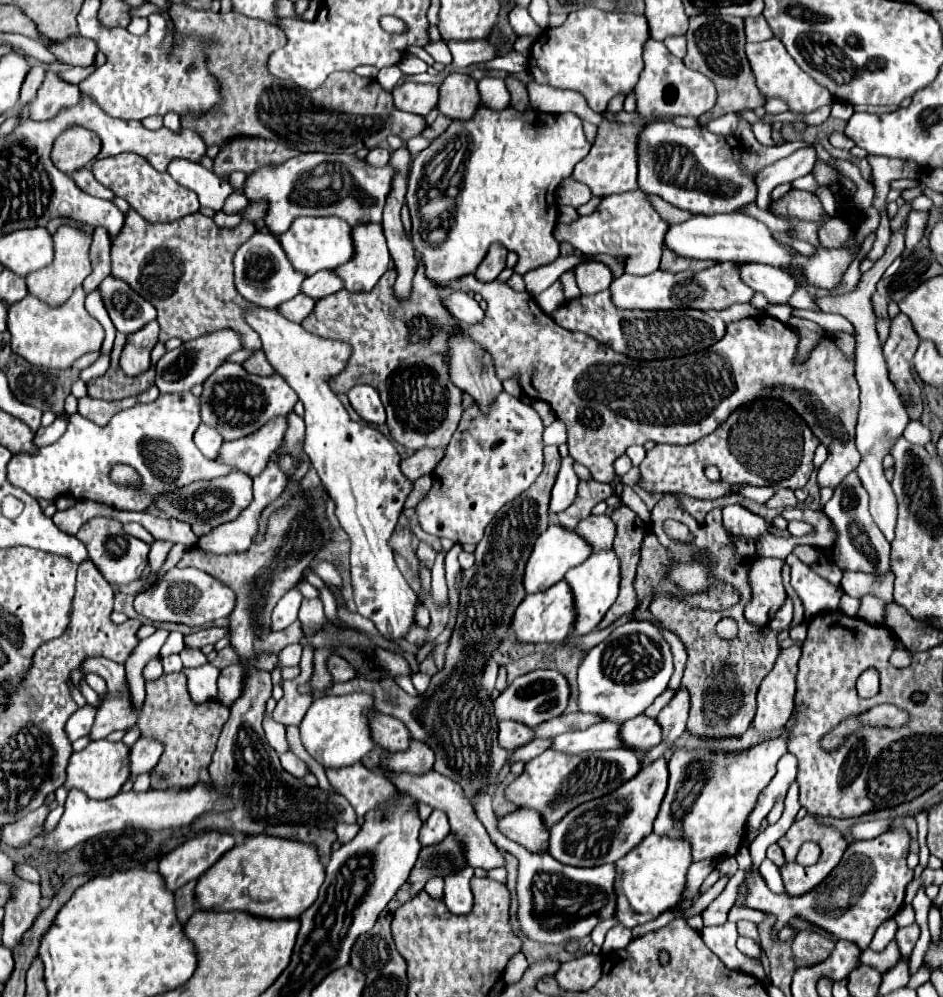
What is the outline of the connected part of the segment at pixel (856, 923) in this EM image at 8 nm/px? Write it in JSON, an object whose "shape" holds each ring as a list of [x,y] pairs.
{"shape":[[[895,827],[871,841],[849,843],[841,863],[815,889],[793,897],[789,893],[773,893],[761,873],[753,869],[749,849],[741,847],[735,855],[739,869],[745,871],[739,893],[745,895],[745,907],[777,915],[779,927],[789,925],[791,919],[803,919],[813,927],[827,931],[837,941],[851,941],[859,949],[867,949],[877,927],[891,919],[903,905],[905,885],[913,879],[913,869],[907,867],[907,853],[909,835],[905,827]]]}

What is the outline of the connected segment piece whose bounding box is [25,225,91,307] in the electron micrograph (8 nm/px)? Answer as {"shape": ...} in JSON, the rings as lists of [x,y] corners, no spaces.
{"shape":[[[63,225],[55,231],[53,241],[55,241],[55,259],[53,259],[53,263],[39,269],[39,271],[29,273],[25,279],[27,279],[27,287],[29,287],[31,295],[35,295],[41,301],[57,307],[57,305],[65,303],[71,297],[71,293],[75,291],[75,287],[79,287],[85,281],[87,273],[91,273],[91,259],[89,259],[91,235],[77,229],[77,227]]]}

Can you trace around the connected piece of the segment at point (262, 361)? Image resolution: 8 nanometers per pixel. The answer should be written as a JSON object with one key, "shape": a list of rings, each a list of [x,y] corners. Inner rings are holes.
{"shape":[[[257,351],[257,353],[253,353],[249,359],[245,359],[245,361],[243,361],[243,369],[245,369],[247,373],[255,373],[255,375],[263,375],[263,377],[275,373],[275,369],[273,369],[273,367],[269,365],[269,361],[265,359],[265,353],[263,353],[263,351]]]}

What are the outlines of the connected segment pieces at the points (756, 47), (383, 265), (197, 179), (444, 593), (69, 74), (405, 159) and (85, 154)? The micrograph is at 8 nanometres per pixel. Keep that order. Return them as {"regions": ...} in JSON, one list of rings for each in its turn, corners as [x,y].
{"regions":[[[[773,37],[771,41],[763,41],[763,43],[747,43],[745,51],[751,61],[751,69],[755,73],[757,87],[765,97],[783,99],[793,113],[811,113],[817,107],[833,103],[831,93],[827,93],[827,89],[823,89],[799,65],[795,65],[795,61],[787,53],[787,49],[783,49],[783,43],[777,37]]],[[[363,223],[353,227],[355,229],[355,259],[347,261],[347,265],[341,265],[337,273],[341,273],[345,281],[345,289],[349,291],[371,291],[381,275],[389,269],[389,251],[387,241],[383,235],[383,227],[379,223]]],[[[183,159],[171,161],[169,175],[183,187],[195,191],[203,207],[211,207],[215,211],[221,211],[225,205],[225,199],[235,191],[231,183],[219,179],[215,173],[207,171],[203,165],[187,163]]],[[[443,553],[437,555],[431,569],[431,593],[438,608],[444,607],[448,601],[448,587],[445,578],[444,559],[445,555],[443,555]]],[[[91,65],[89,69],[75,69],[75,67],[71,67],[71,69],[67,69],[67,71],[59,71],[57,75],[63,79],[63,81],[67,81],[67,83],[79,83],[81,81],[81,77],[83,75],[87,75],[87,73],[93,73],[95,71],[95,67]]],[[[401,147],[401,149],[397,149],[397,151],[391,153],[391,161],[389,163],[391,165],[399,165],[399,169],[403,169],[403,165],[411,163],[411,155],[409,155],[409,151],[405,147]]],[[[69,127],[57,137],[51,153],[51,161],[63,173],[73,173],[85,167],[101,151],[101,139],[85,127]]]]}

